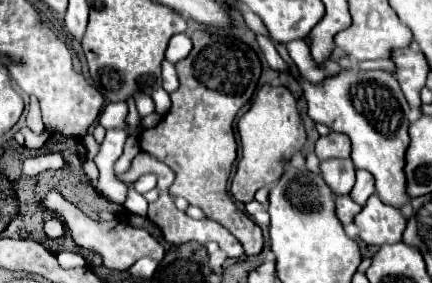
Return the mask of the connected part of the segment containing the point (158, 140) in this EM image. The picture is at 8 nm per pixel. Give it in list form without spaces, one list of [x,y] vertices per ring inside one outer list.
[[[197,30],[191,34],[191,40],[193,50],[175,64],[181,86],[171,94],[171,110],[155,128],[141,132],[139,144],[141,150],[153,154],[175,172],[175,182],[169,188],[173,196],[183,196],[189,204],[199,206],[205,218],[227,228],[241,242],[247,256],[259,254],[263,248],[261,228],[235,206],[225,186],[233,160],[237,158],[233,120],[255,92],[261,62],[243,42],[211,30]]]

